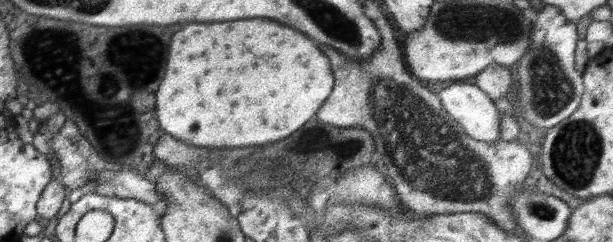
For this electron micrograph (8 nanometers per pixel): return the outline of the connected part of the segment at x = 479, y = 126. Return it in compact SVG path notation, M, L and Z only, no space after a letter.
M462 80L444 88L438 97L448 115L452 116L467 136L490 145L496 145L501 140L500 120L503 114L478 86L467 84Z

